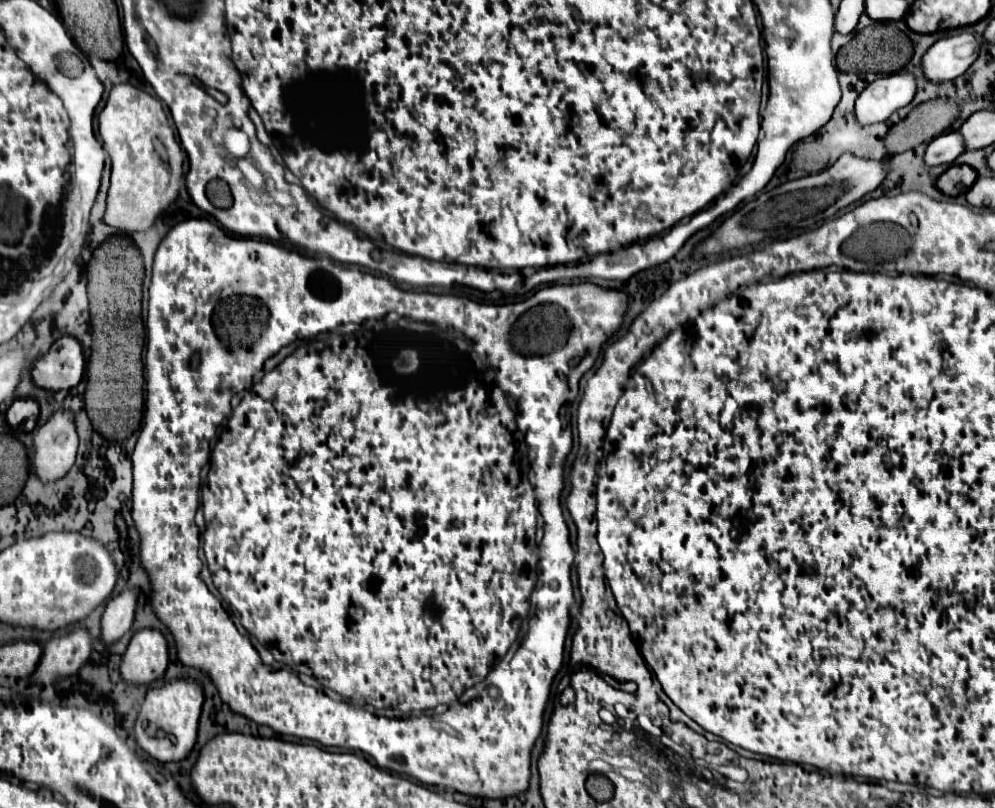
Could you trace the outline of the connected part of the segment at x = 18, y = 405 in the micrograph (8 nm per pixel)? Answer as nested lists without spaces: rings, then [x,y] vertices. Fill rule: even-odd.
[[[15,400],[7,410],[7,424],[13,430],[31,432],[37,424],[37,416],[39,416],[39,406],[35,400]]]

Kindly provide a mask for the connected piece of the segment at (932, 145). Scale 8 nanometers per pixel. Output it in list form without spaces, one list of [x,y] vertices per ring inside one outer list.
[[[949,132],[933,138],[925,150],[925,166],[939,166],[939,164],[951,164],[955,158],[963,152],[963,138],[959,138],[959,132]]]

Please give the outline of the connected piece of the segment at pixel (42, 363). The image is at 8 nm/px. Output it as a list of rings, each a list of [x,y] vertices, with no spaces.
[[[63,336],[35,360],[31,378],[35,386],[59,392],[77,386],[83,376],[83,368],[85,360],[81,344],[71,336]]]

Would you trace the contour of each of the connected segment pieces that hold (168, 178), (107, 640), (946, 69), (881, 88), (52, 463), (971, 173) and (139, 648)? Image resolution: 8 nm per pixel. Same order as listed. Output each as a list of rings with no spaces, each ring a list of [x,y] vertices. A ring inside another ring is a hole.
[[[117,84],[109,92],[107,104],[99,114],[99,134],[111,156],[111,188],[107,194],[105,224],[123,234],[145,232],[179,196],[183,178],[184,152],[175,139],[161,100],[131,86]],[[155,138],[165,144],[167,160],[155,148]]]
[[[133,590],[123,592],[121,596],[113,598],[101,618],[101,642],[105,646],[111,646],[117,642],[125,632],[129,632],[135,616],[137,606],[137,594]]]
[[[961,32],[937,40],[921,58],[923,76],[929,82],[947,82],[965,74],[979,54],[979,42],[973,34]]]
[[[891,74],[867,84],[855,100],[857,124],[869,126],[885,122],[893,112],[913,100],[915,88],[915,78],[911,74]]]
[[[55,412],[47,424],[33,434],[33,472],[41,482],[63,478],[75,462],[77,432],[71,412]]]
[[[953,164],[937,178],[935,186],[939,190],[943,190],[943,194],[947,194],[947,196],[959,196],[959,194],[965,194],[973,186],[975,178],[977,178],[977,174],[971,166]]]
[[[141,630],[137,632],[121,662],[121,678],[131,686],[151,684],[159,676],[163,676],[169,662],[167,640],[157,630]]]

